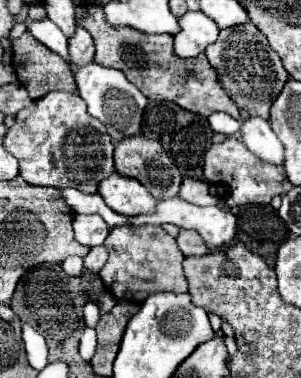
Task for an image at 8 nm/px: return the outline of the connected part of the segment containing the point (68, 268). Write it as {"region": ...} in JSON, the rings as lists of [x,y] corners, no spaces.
{"region":[[[68,257],[64,263],[62,263],[62,267],[64,267],[64,271],[68,273],[68,275],[80,275],[82,273],[82,257]]]}

